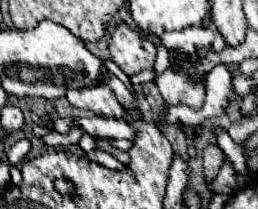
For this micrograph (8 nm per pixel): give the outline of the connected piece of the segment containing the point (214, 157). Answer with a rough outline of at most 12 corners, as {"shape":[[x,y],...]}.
{"shape":[[219,145],[203,149],[205,179],[215,179],[227,157]]}

